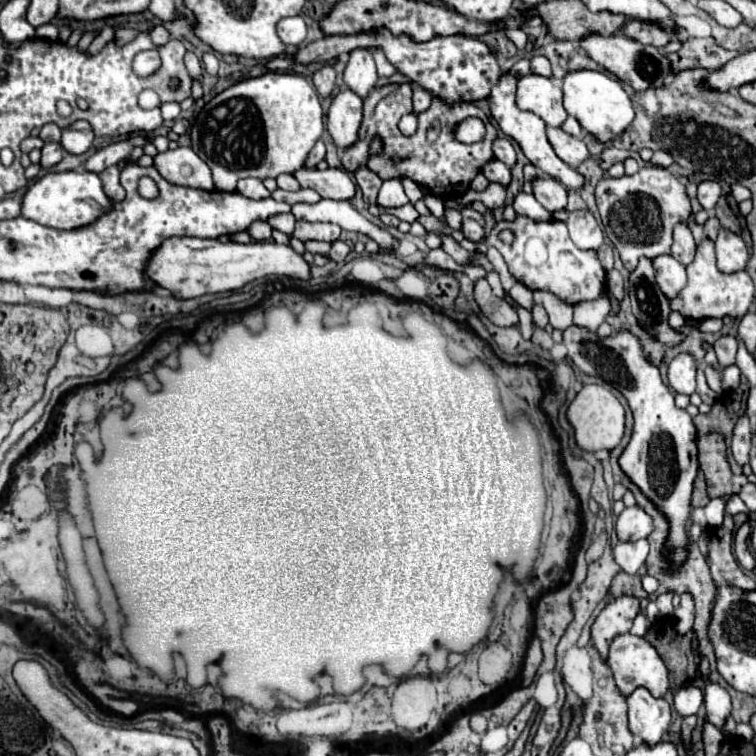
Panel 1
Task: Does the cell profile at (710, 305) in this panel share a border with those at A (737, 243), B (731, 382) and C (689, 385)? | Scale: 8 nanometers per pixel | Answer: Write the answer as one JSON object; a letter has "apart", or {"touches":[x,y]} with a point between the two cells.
{"A":{"touches":[717,265]},"B":"apart","C":"apart"}

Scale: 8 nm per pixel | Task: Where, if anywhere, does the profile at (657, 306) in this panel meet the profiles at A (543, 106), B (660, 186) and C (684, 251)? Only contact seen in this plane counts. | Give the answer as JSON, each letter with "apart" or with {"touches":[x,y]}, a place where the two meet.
{"A":"apart","B":{"touches":[637,263]},"C":"apart"}

